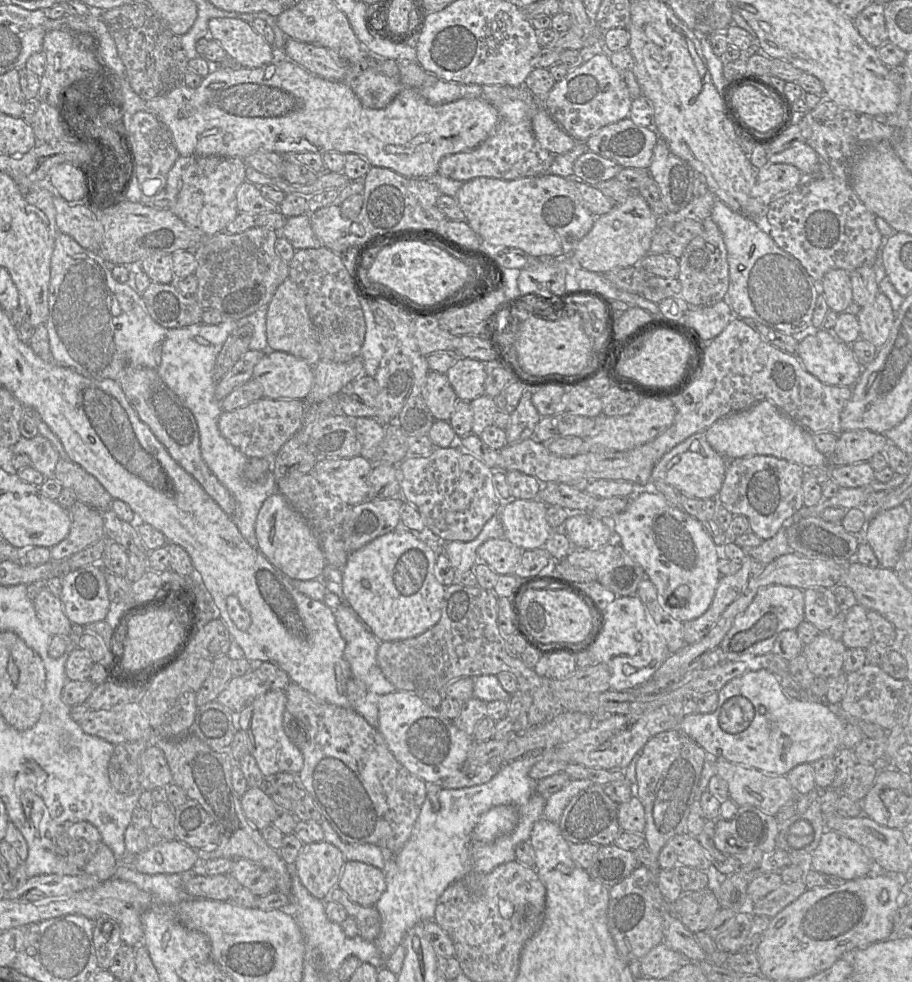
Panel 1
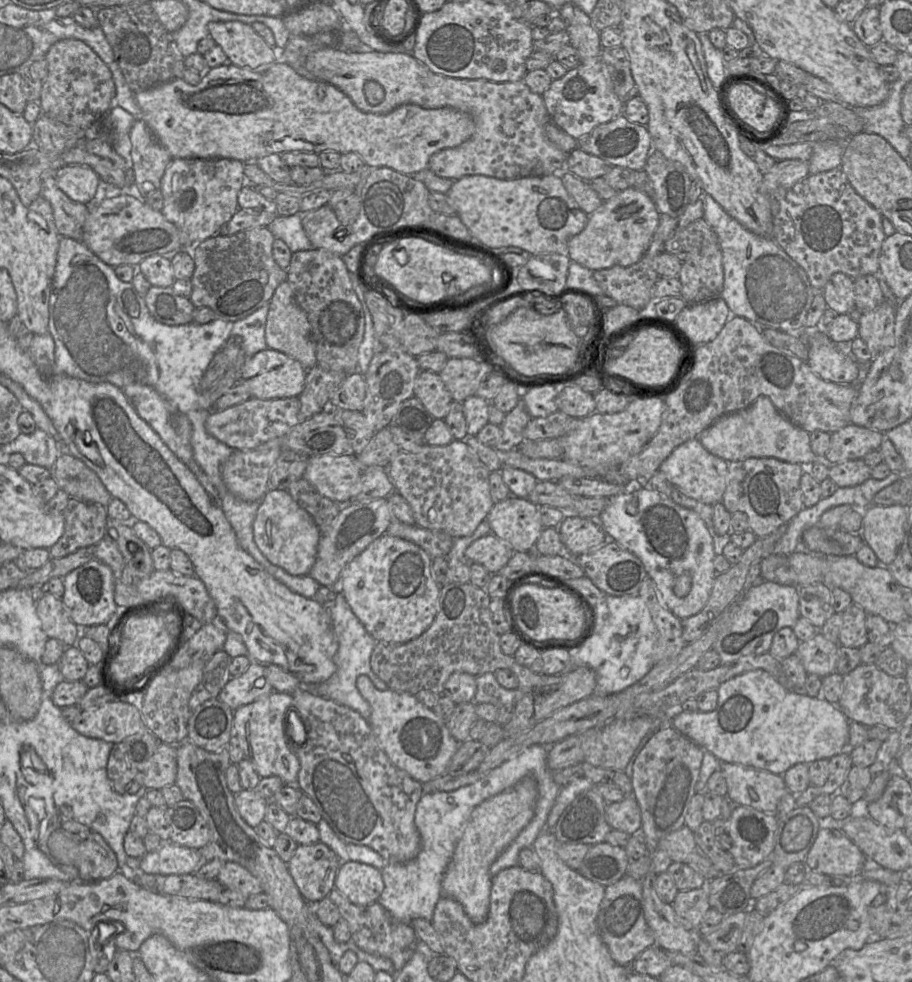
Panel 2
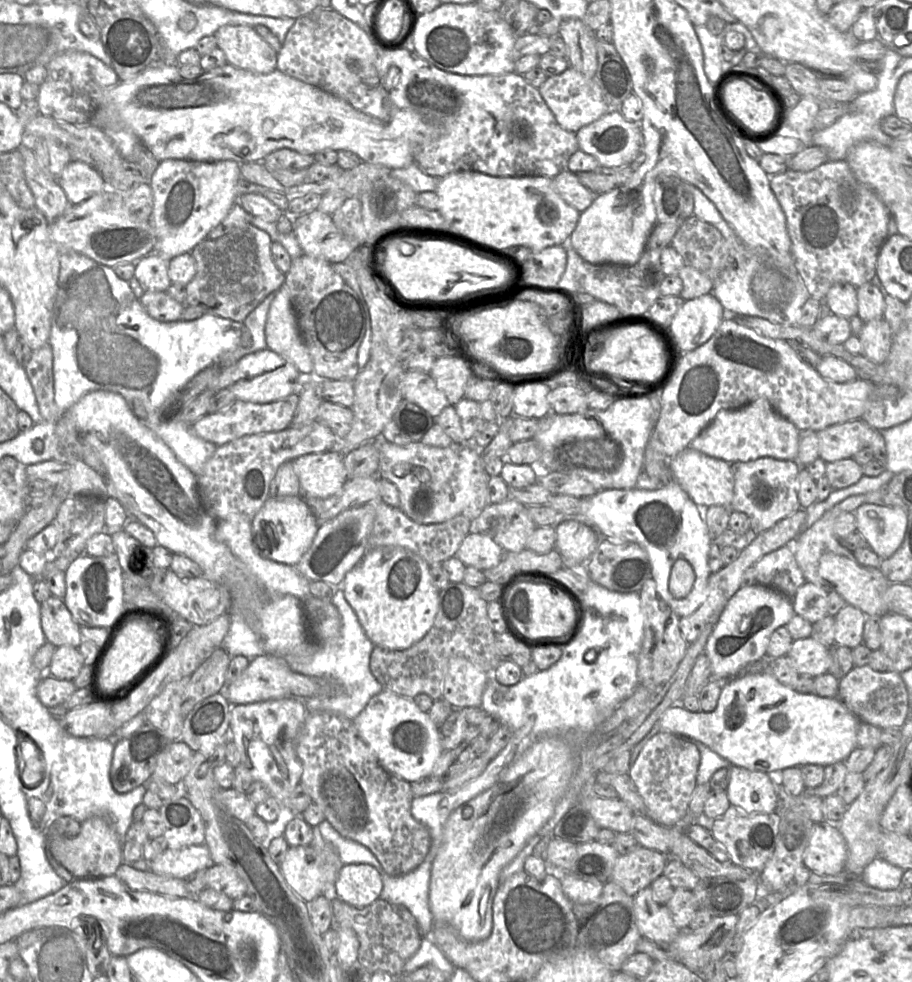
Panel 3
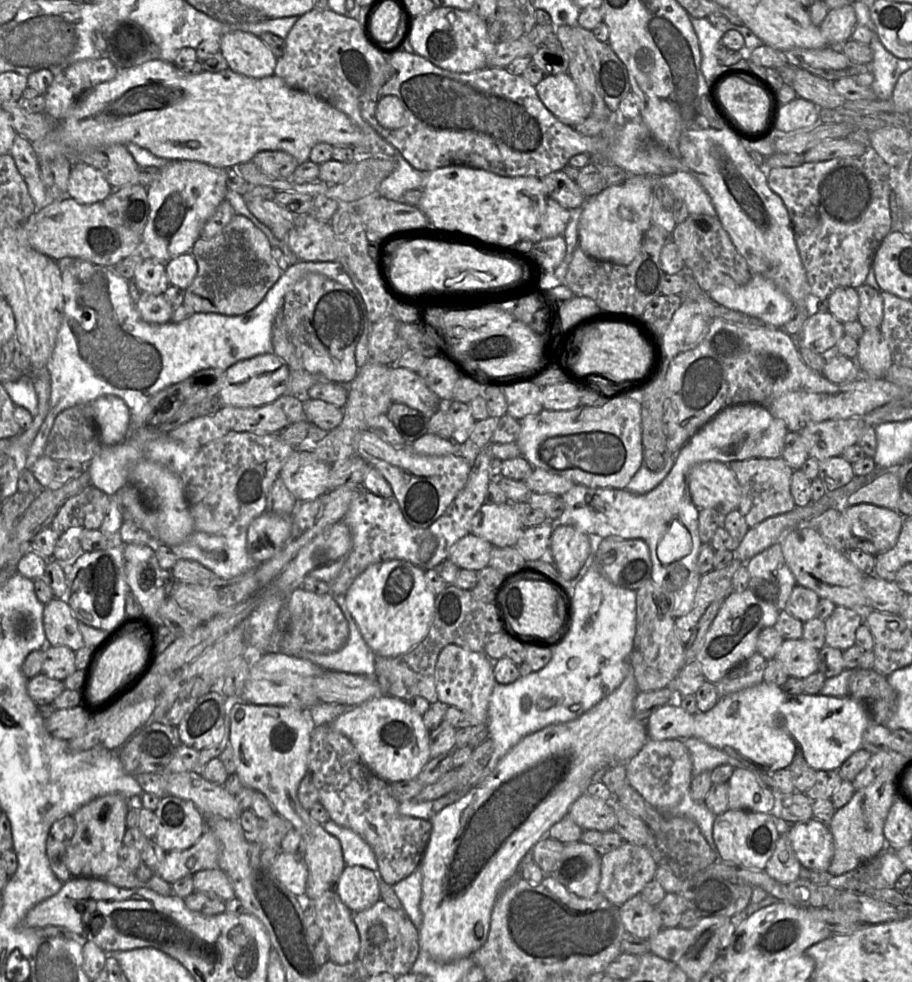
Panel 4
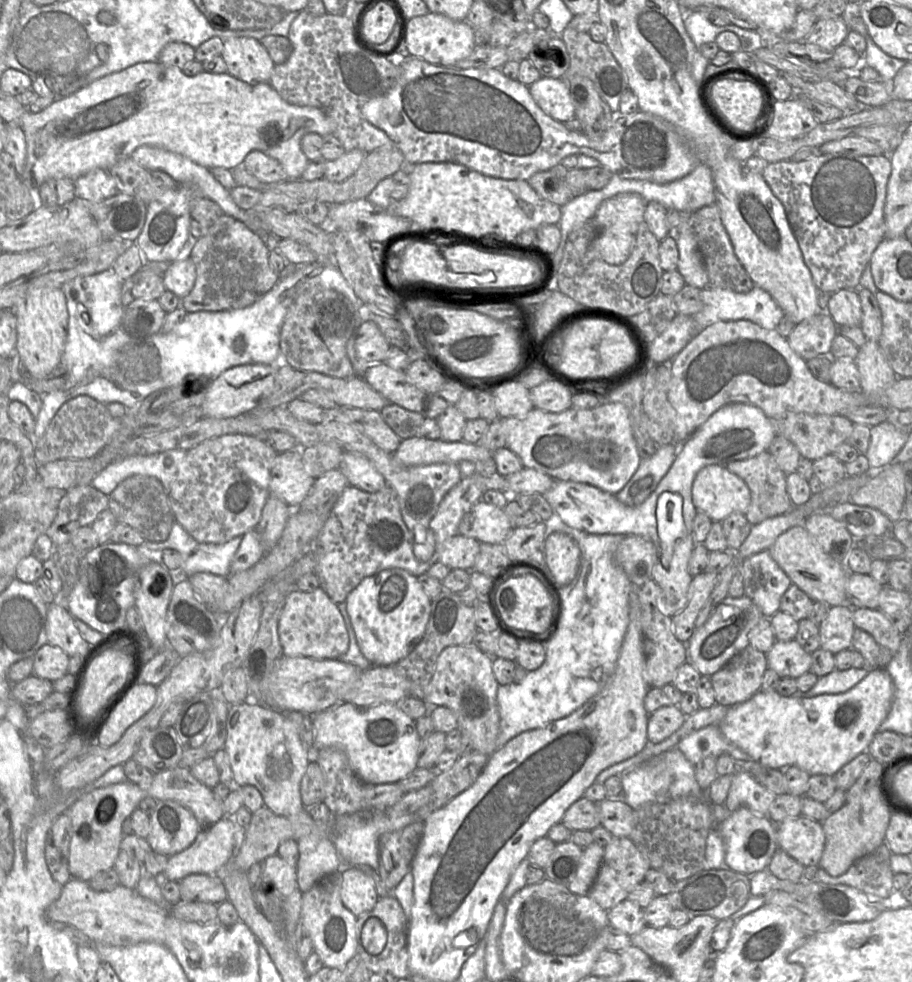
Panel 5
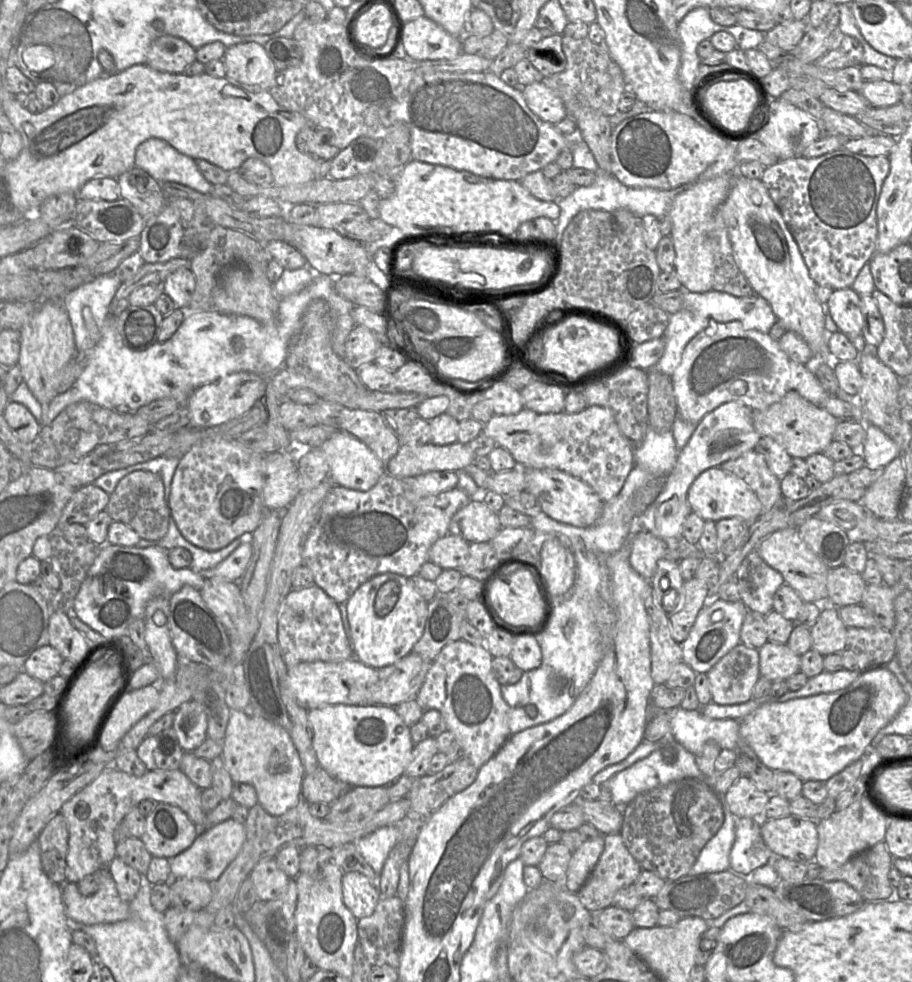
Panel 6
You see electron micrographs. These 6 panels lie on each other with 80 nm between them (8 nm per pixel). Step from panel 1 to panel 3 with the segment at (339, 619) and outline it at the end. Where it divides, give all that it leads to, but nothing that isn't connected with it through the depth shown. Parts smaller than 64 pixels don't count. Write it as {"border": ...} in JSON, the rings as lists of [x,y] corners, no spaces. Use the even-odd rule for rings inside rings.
{"border":[[[342,588],[335,590],[331,602],[338,609],[342,619],[341,637],[336,644],[319,645],[307,656],[285,656],[281,659],[291,671],[321,678],[334,689],[329,695],[301,699],[307,711],[328,712],[353,720],[363,711],[369,700],[383,690],[383,687],[370,671],[370,657],[375,645],[365,634],[357,615],[345,599]]]}

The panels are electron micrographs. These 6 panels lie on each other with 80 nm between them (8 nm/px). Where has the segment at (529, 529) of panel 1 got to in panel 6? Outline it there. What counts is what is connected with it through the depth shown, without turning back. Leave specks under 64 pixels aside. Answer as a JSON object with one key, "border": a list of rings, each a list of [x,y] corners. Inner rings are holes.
{"border":[[[472,498],[451,519],[449,533],[469,543],[490,542],[502,529],[498,513],[481,498]]]}

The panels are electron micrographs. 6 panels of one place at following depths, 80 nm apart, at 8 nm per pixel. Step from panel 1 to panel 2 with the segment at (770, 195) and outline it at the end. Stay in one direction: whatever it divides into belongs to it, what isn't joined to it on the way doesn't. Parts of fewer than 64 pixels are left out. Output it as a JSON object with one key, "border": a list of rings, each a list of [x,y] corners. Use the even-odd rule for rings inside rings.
{"border":[[[785,159],[777,161],[770,171],[763,175],[763,193],[769,195],[778,188],[789,188],[809,175],[808,161]]]}

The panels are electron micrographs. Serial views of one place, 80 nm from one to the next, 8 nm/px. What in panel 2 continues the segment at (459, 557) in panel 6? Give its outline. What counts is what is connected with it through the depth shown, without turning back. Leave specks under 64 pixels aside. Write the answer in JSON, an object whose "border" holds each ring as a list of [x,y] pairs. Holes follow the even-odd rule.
{"border":[[[490,533],[470,544],[465,551],[465,558],[468,563],[480,564],[491,574],[497,574],[513,554],[510,545]]]}

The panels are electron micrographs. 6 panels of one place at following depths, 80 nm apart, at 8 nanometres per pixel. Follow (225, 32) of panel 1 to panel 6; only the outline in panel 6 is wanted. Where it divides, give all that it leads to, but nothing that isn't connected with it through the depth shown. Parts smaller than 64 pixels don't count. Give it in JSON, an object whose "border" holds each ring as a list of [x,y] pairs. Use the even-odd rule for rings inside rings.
{"border":[[[256,42],[227,47],[222,61],[226,77],[253,92],[269,91],[278,72],[264,47]]]}

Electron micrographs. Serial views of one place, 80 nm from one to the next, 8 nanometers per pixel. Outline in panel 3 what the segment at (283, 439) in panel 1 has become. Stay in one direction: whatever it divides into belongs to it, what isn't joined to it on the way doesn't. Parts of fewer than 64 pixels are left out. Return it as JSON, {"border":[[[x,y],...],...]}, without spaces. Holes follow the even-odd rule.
{"border":[[[298,392],[270,403],[258,404],[236,400],[220,411],[207,413],[191,425],[199,438],[220,446],[246,435],[279,432],[288,428],[298,406]]]}

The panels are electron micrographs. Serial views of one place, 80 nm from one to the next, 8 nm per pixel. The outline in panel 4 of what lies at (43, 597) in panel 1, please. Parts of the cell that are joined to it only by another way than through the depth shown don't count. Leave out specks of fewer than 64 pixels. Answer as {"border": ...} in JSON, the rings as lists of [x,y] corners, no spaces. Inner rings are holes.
{"border":[[[53,598],[43,610],[46,646],[66,646],[74,652],[84,647],[78,623],[68,604],[59,598]]]}

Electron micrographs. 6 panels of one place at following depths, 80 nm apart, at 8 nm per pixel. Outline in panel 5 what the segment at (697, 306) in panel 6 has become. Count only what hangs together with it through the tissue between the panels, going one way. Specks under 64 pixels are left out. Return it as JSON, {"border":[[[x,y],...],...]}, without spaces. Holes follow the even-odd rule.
{"border":[[[754,286],[747,293],[711,287],[701,289],[700,293],[703,307],[692,316],[695,322],[695,334],[718,321],[730,320],[750,320],[765,329],[771,330],[775,329],[779,321],[785,316],[771,295],[757,286]]]}

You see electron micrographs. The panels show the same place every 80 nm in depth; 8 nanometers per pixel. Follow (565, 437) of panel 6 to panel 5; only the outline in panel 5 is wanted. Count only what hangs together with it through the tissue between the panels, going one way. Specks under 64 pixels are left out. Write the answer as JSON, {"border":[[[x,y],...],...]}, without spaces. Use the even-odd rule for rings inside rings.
{"border":[[[602,400],[592,409],[571,407],[560,413],[533,408],[524,416],[501,421],[506,429],[507,447],[521,459],[523,466],[555,480],[587,483],[616,495],[641,461],[628,408],[620,402]]]}

